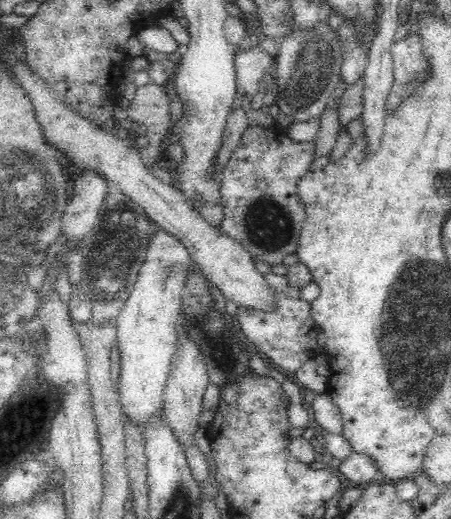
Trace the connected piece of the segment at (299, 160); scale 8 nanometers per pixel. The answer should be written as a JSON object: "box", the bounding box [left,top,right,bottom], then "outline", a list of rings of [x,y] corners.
{"box":[219,123,315,265],"outline":[[[278,123],[272,129],[248,126],[228,165],[220,170],[224,218],[219,228],[237,240],[254,259],[280,265],[285,256],[295,252],[307,217],[297,184],[315,160],[314,153],[315,141],[294,142],[288,138],[286,127]]]}

